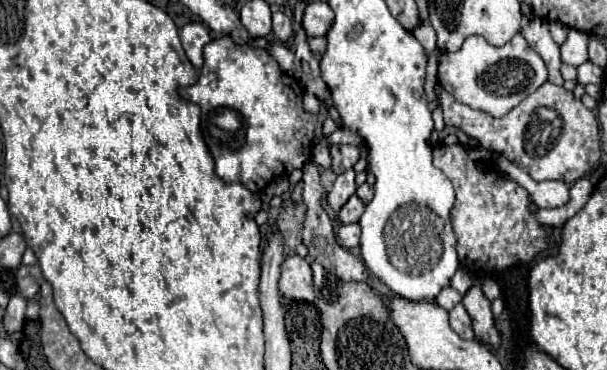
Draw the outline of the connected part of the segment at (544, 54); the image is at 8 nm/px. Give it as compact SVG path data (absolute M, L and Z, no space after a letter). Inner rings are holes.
M541 18L529 20L529 24L521 30L521 34L529 42L529 46L547 62L549 82L555 86L563 86L563 78L559 74L559 66L561 66L559 46L553 42L553 38L549 34L549 24Z

